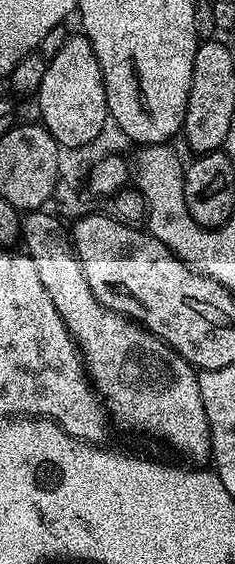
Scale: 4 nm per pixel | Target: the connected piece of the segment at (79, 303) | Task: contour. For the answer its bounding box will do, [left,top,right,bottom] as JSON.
[22,209,212,464]

